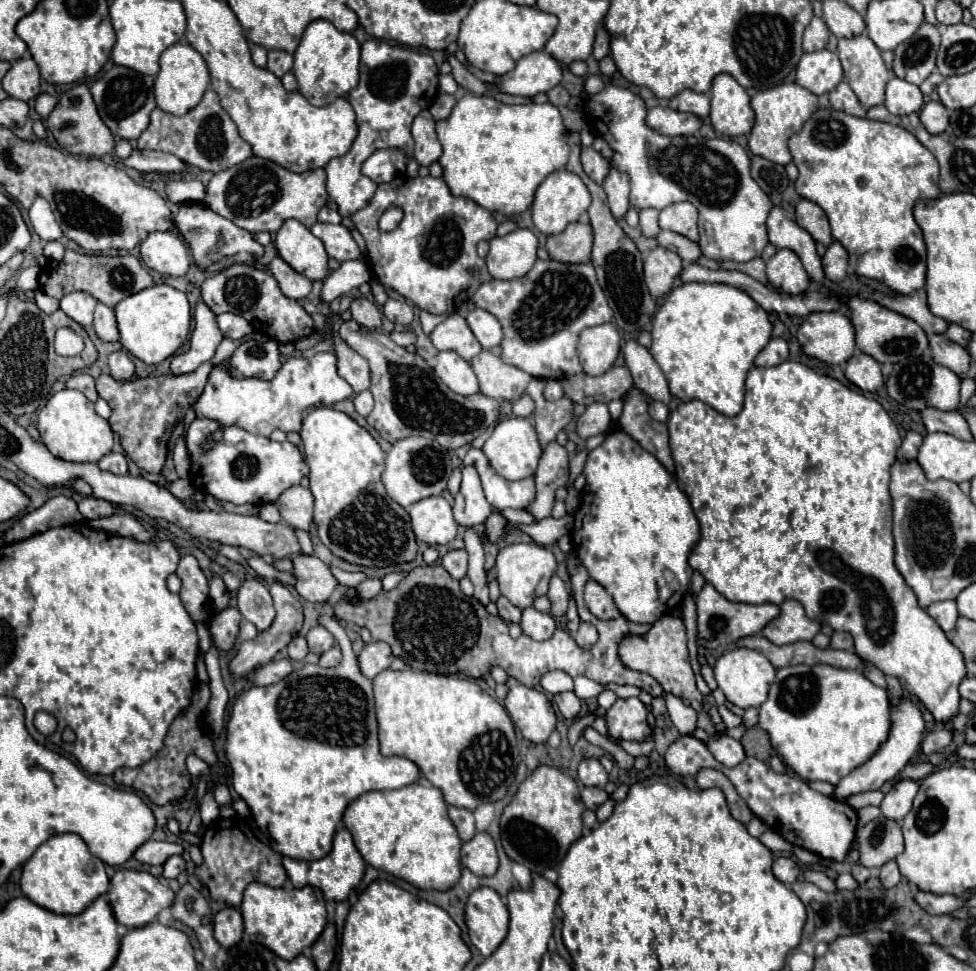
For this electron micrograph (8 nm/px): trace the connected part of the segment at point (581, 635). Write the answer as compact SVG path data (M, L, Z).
M580 622L580 628L578 628L574 640L576 640L576 644L578 644L580 648L590 648L590 646L598 640L596 626L590 624L590 622Z

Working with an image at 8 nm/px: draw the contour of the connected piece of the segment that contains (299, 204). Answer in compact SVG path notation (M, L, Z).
M252 156L224 172L214 174L206 186L204 200L210 210L232 220L236 226L248 232L266 230L270 234L274 234L288 218L296 218L308 228L314 226L318 210L326 202L326 172L322 168L296 174L260 156Z

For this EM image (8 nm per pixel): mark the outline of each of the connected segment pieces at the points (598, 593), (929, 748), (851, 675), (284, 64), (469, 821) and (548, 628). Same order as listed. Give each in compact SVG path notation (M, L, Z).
M588 580L588 584L586 584L584 602L586 602L588 610L596 618L600 618L600 620L612 620L612 618L618 618L620 616L616 604L612 600L612 596L600 584L596 584L594 580Z
M932 730L928 736L922 740L922 752L928 756L932 752L940 752L952 742L952 732L948 730Z
M828 664L780 668L768 700L760 706L760 728L768 732L780 760L806 782L824 780L838 784L840 778L862 766L886 742L890 724L890 702L884 688L872 684L860 670L842 670Z
M268 50L268 64L266 64L266 68L272 74L276 74L278 78L282 78L292 68L292 54L282 52L282 50Z
M450 806L448 808L448 814L462 838L462 842L468 842L474 834L476 834L476 826L474 826L474 816L470 810L466 808L456 808L456 806Z
M524 608L520 628L526 636L534 640L548 640L556 630L556 620L550 614L538 612L534 608Z

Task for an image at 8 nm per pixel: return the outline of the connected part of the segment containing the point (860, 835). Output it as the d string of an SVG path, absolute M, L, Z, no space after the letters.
M878 818L860 826L856 832L860 864L866 868L884 866L904 850L900 824L888 818Z

